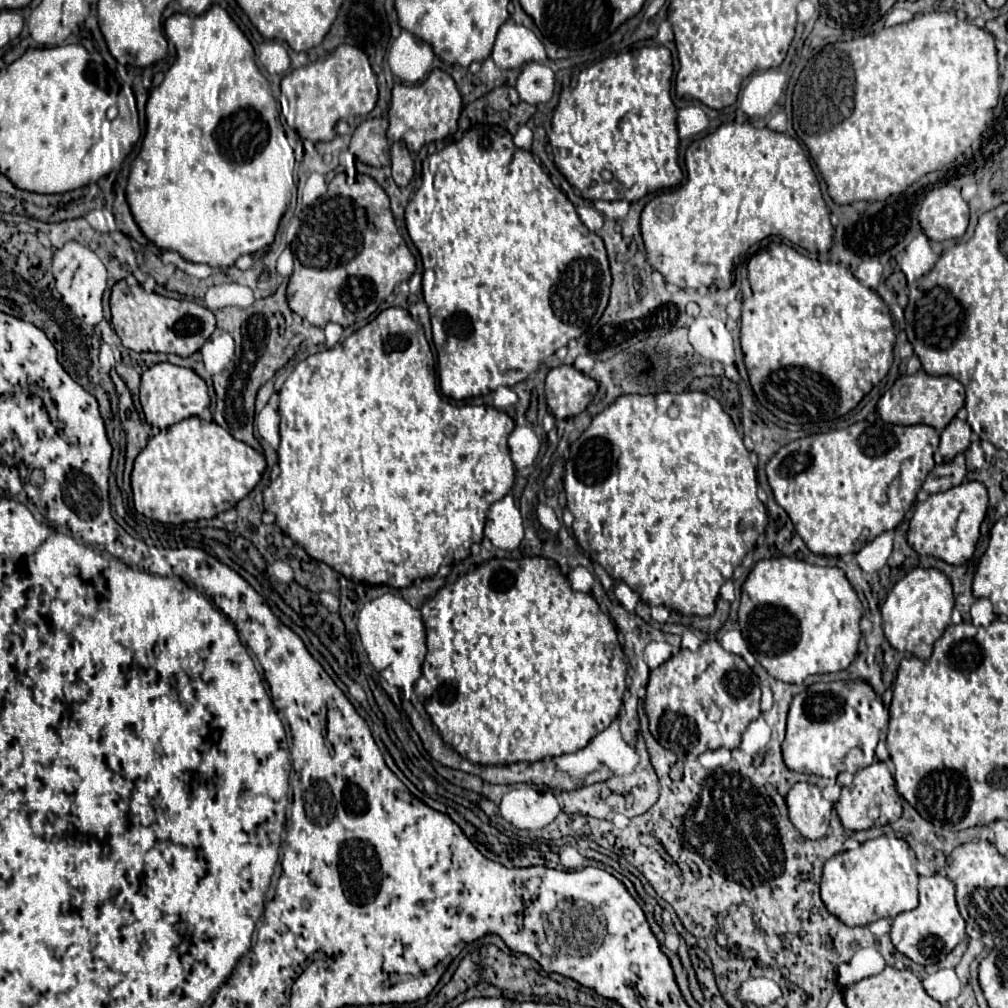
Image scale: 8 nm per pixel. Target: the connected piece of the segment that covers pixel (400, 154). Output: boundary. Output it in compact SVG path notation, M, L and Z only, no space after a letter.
M404 141L392 143L390 159L392 159L392 177L394 177L396 185L406 187L414 175L414 161L412 161Z

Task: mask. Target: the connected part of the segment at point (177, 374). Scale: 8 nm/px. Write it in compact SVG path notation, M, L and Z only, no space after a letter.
M158 363L142 375L140 405L150 425L158 429L166 429L182 419L202 415L202 411L210 405L210 395L208 395L208 387L204 379L198 377L192 369L178 367L172 363Z

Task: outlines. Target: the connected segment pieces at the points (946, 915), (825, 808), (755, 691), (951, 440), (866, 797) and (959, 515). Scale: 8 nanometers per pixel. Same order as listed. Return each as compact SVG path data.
M930 875L930 877L920 877L920 905L912 911L900 913L894 917L892 923L892 943L894 947L910 957L914 963L920 965L932 965L942 961L964 937L964 919L956 907L956 897L954 897L954 883L948 877L942 875Z
M796 783L786 795L788 815L792 825L806 839L822 839L828 831L832 803L822 797L822 791L810 783Z
M704 641L696 651L680 649L670 661L650 671L650 683L646 693L646 715L650 719L650 731L658 743L672 749L678 757L696 757L706 749L736 749L748 723L760 715L760 685L754 671L740 655L734 655L718 641Z
M954 417L952 423L948 423L948 427L940 435L938 453L942 455L942 459L950 461L958 453L964 453L968 449L968 445L970 445L970 435L972 435L972 429L968 427L968 423Z
M876 761L876 763L868 765L866 769L860 769L854 775L852 785L842 789L842 795L834 807L836 807L836 813L838 813L844 829L862 831L862 829L870 829L870 827L884 827L884 825L898 821L898 817L902 815L902 797L896 791L896 781L892 777L892 773L888 771L886 763Z
M964 481L950 491L928 495L926 501L918 501L914 505L914 515L908 529L908 543L920 555L932 555L950 565L964 565L974 555L986 509L988 491L980 481Z

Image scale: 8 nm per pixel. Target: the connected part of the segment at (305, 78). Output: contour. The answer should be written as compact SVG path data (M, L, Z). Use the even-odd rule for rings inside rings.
M340 45L328 59L290 71L281 80L278 101L287 105L287 112L283 117L290 127L298 131L302 142L309 139L316 143L334 139L336 123L340 119L352 115L368 115L376 105L376 97L376 75L368 65L366 53L358 47Z

